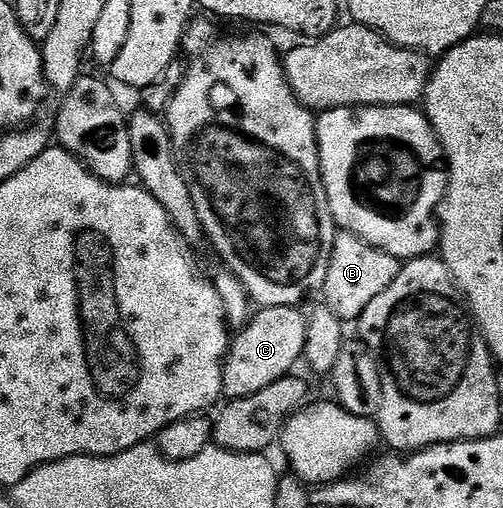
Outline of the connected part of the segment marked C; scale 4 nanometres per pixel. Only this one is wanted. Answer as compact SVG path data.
M294 305L282 307L264 307L253 312L249 322L231 338L228 356L224 358L224 374L222 375L223 396L237 401L246 395L258 395L270 383L278 383L278 379L289 376L296 364L301 364L308 334L308 317L300 314L301 310Z

